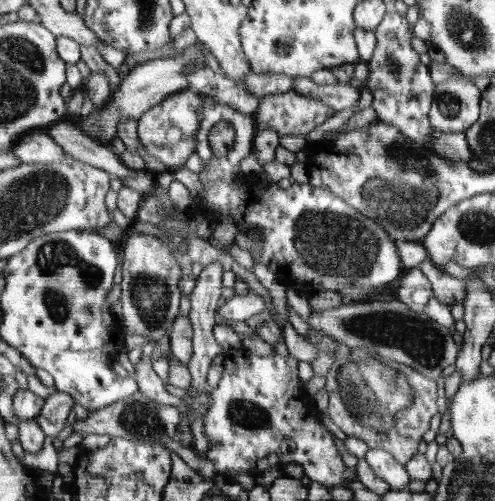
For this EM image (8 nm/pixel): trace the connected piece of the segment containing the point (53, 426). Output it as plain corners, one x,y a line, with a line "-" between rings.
57,391
45,399
42,411
34,417
34,420
42,427
44,435
54,437
66,425
68,415
74,409
74,405
75,399
70,394

